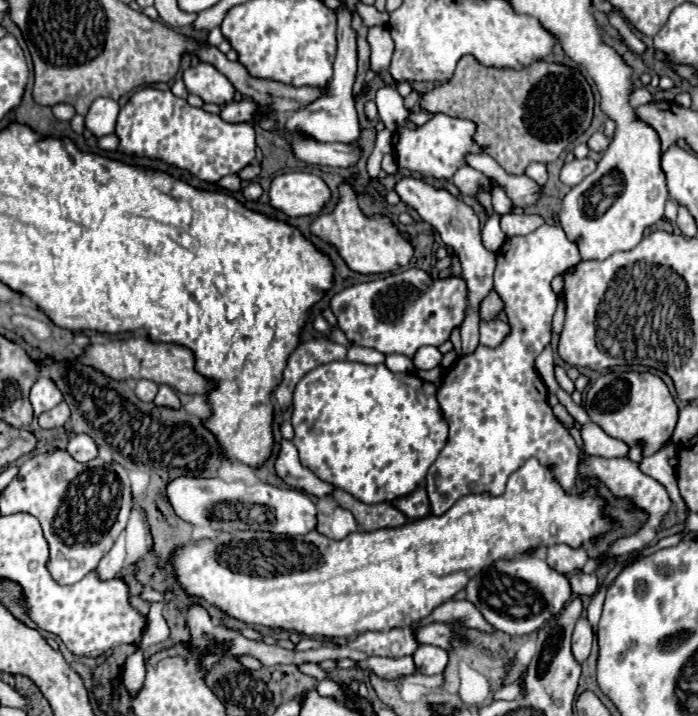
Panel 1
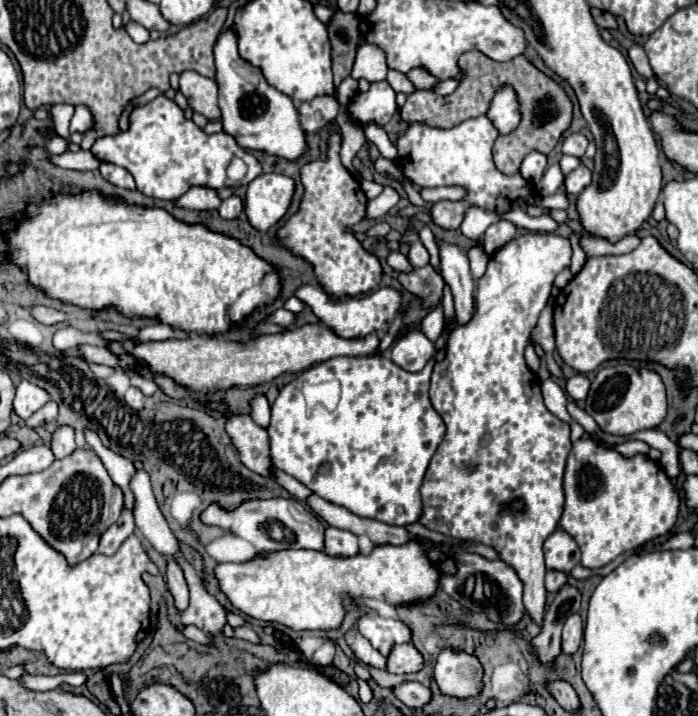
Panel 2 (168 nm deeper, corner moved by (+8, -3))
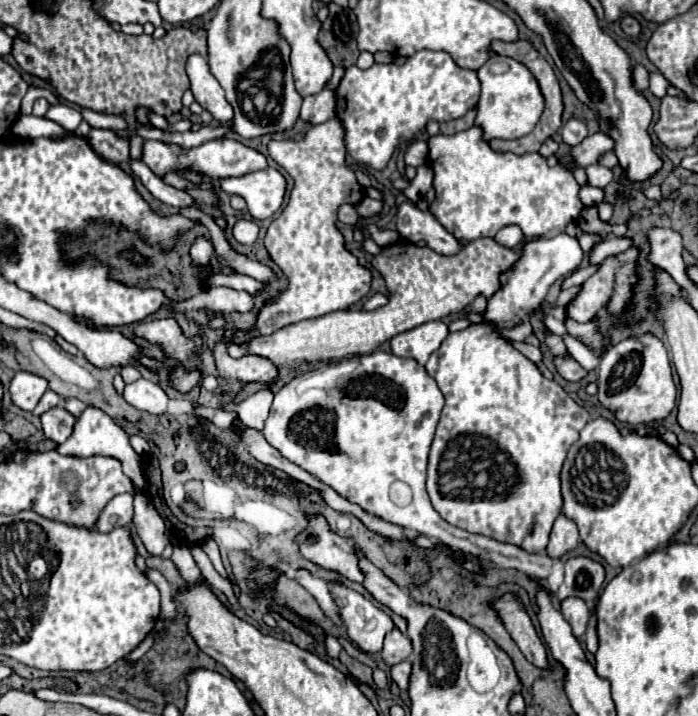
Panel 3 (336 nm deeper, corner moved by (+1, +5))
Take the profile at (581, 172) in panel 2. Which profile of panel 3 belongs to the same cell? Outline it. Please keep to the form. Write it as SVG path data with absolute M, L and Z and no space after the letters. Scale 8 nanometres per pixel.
M593 164L587 168L587 178L589 178L589 186L605 188L613 180L613 172L601 164Z

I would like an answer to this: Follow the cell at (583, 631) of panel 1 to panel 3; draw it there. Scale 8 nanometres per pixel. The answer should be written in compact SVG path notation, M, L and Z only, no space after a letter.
M579 598L561 600L561 614L571 624L573 634L577 638L581 638L585 634L587 620L589 620L589 608L587 608L587 604L583 600L579 600Z

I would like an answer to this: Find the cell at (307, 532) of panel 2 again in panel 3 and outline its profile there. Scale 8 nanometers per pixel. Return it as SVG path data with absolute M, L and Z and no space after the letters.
M309 516L309 526L297 536L297 544L301 554L313 564L335 570L353 582L363 582L365 576L359 570L359 556L355 548L351 542L331 532L323 516Z

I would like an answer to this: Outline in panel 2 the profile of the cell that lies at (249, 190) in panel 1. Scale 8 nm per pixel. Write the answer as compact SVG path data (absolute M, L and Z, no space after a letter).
M230 196L230 198L226 198L226 200L222 202L222 206L218 208L220 216L226 218L226 220L238 218L238 216L242 214L242 210L244 210L244 202L242 202L240 196Z

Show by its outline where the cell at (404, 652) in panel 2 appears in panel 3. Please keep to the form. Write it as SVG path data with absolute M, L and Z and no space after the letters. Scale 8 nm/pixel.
M393 628L385 636L385 646L381 650L381 658L385 660L385 664L393 666L393 664L407 660L409 654L411 654L411 640L405 634L401 634L397 628Z

